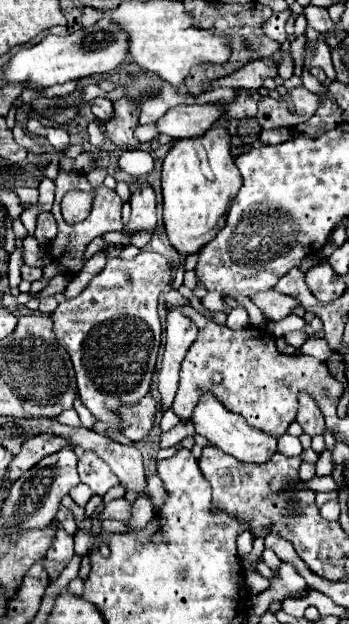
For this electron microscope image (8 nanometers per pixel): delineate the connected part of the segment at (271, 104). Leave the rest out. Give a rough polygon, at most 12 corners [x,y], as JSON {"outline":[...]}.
{"outline":[[304,85],[288,97],[260,97],[256,119],[264,129],[308,121],[318,95]]}

